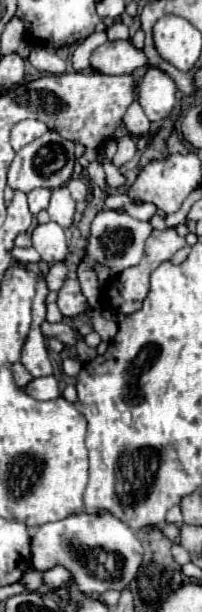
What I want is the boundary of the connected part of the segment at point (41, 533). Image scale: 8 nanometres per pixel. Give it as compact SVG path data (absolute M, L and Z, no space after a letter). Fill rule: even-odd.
M110 513L70 515L62 521L42 525L32 537L32 569L46 571L54 565L64 565L72 571L76 587L88 595L102 595L106 591L124 591L128 583L136 577L140 563L142 563L142 545L136 537L136 531L132 531L128 525L124 525L120 519L112 517ZM70 547L76 547L76 549L70 549ZM92 549L104 549L110 553L118 553L124 559L122 567L116 569L114 573L108 573L106 569L104 569L104 575L92 573L86 561L86 553Z

